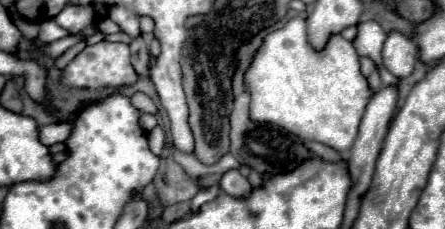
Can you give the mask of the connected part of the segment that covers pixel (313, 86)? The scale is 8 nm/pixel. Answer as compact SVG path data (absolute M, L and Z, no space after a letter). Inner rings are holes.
M293 18L281 30L271 32L263 40L253 66L245 74L247 92L251 94L251 118L257 122L277 124L307 142L321 142L337 152L347 152L357 138L357 128L373 90L369 88L367 78L361 74L359 56L351 42L347 42L343 36L333 36L323 52L315 52L305 38L305 20Z

